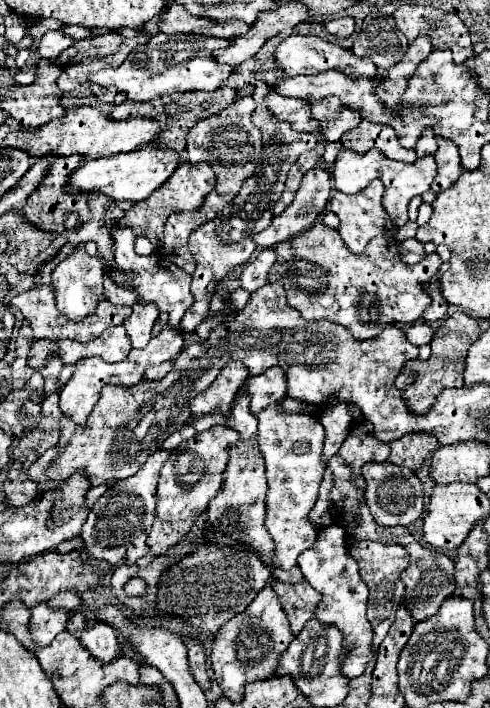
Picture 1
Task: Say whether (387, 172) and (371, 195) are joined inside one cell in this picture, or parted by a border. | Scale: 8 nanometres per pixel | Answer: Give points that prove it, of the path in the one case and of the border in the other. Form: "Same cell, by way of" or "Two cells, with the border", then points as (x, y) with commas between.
Two cells, with the border (334, 191), (357, 194), (366, 188), (372, 180), (380, 179), (385, 188), (382, 198), (383, 207), (396, 227)

